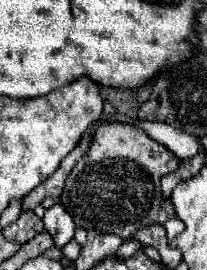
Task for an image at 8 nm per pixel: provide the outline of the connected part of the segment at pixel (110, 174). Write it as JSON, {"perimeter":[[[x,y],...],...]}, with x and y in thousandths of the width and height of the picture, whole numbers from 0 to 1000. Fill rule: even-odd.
{"perimeter":[[[614,452],[488,459],[459,481],[430,556],[353,615],[285,741],[353,800],[372,844],[440,867],[527,859],[633,881],[671,844],[787,830],[845,800],[836,756],[778,726],[778,659],[845,637],[855,615],[865,585],[691,481]]]}

